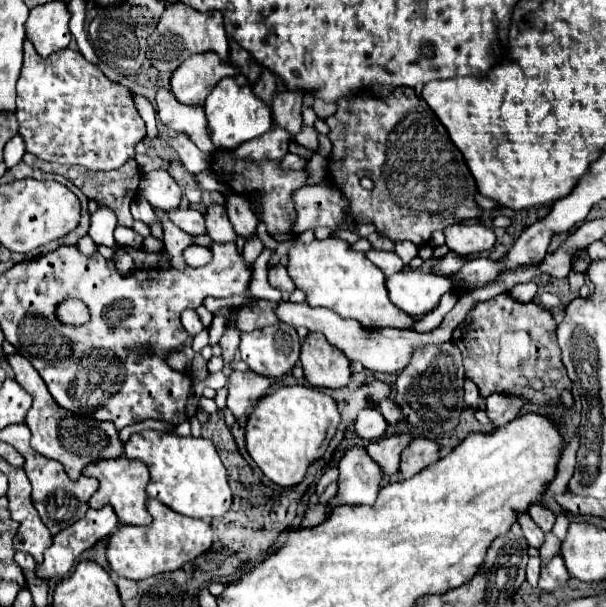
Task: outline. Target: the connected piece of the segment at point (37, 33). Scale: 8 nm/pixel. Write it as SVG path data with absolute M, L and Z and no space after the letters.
M50 1L46 5L30 9L30 17L26 21L26 35L42 57L48 57L68 47L72 39L68 21L70 11L62 1Z

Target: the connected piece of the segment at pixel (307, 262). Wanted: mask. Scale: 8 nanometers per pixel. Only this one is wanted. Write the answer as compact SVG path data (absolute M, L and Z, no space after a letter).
M326 237L326 239L314 239L308 245L294 243L288 249L288 275L296 283L298 289L308 293L308 305L312 307L326 307L330 311L336 311L340 317L352 317L360 321L362 325L376 325L376 327L396 327L396 329L416 329L420 333L434 331L444 315L456 305L458 295L454 291L444 293L440 299L440 305L424 315L420 321L414 321L406 313L400 313L388 299L386 291L386 277L384 273L366 259L364 253L356 253L344 239L340 237Z

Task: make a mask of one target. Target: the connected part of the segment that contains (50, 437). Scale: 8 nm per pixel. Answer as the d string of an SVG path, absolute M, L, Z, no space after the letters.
M12 353L12 355L8 355L8 363L14 371L14 379L34 399L32 407L26 413L26 419L24 419L24 423L28 425L28 429L32 433L30 445L32 445L34 451L38 451L40 455L44 455L48 459L60 461L70 479L78 479L84 465L88 465L96 459L108 459L108 457L124 455L118 431L114 429L114 425L110 421L106 421L106 423L104 421L92 421L90 417L80 417L76 413L68 413L66 409L56 405L56 401L52 401L52 395L48 393L42 377L38 375L38 371L32 367L32 363L24 355Z

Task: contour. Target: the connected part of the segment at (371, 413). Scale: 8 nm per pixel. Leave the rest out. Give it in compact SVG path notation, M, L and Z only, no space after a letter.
M362 409L356 417L356 433L366 441L376 441L386 433L386 419L378 409Z

